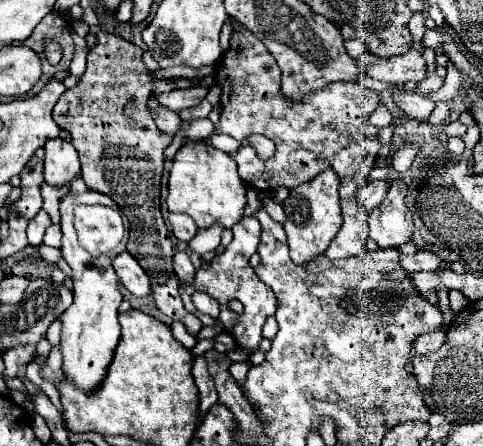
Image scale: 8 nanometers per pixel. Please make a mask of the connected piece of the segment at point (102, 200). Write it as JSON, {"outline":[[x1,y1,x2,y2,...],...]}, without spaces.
{"outline":[[87,190,83,194,67,192,61,202,61,230,63,230,63,258,73,270,73,304,63,312,63,330,61,330,61,352,63,352,63,370,65,374,85,392,93,390,105,376,111,362,115,344,121,336,121,326,117,322,119,304,123,300,119,292,119,278,115,276,113,256,87,256,83,248,77,246,77,236,73,228,73,210,79,204,101,204,117,210,117,204,109,196]]}

